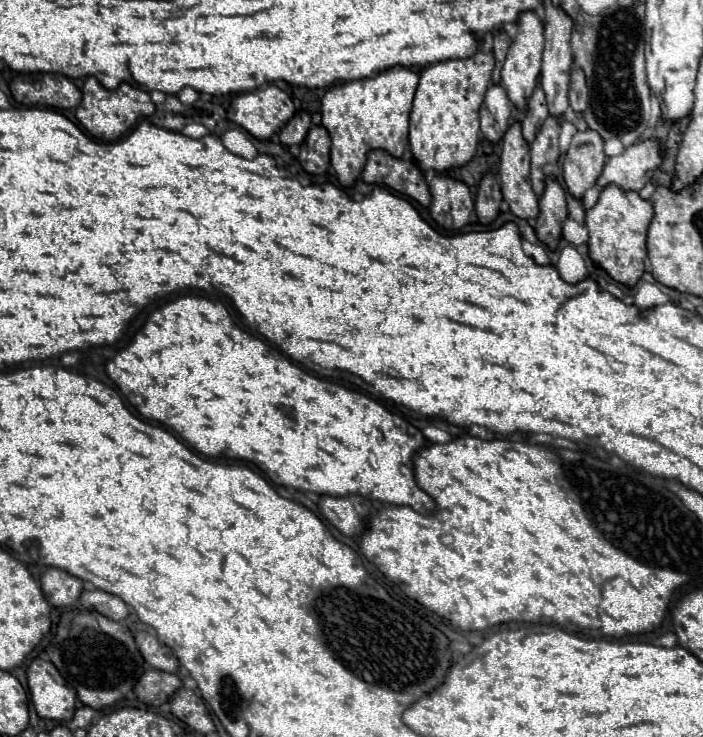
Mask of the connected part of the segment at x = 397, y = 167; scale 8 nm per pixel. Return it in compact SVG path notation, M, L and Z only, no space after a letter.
M371 151L367 167L363 169L363 181L385 185L405 197L415 199L423 207L431 205L429 187L415 161L395 159L385 151Z

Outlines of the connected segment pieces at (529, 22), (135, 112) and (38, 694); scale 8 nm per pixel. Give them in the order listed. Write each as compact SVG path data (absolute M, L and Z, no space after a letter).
M527 11L519 17L519 33L507 53L507 59L503 63L501 71L501 87L505 87L507 97L517 107L519 113L527 111L527 101L533 95L537 87L537 79L541 75L541 57L543 57L543 23L537 19L533 11Z
M87 77L83 85L83 99L81 99L81 105L77 107L77 119L91 137L99 141L117 141L141 117L149 117L153 115L153 111L155 111L155 105L149 99L147 91L133 85L119 85L119 89L109 91L95 77Z
M33 659L27 669L27 685L39 717L71 721L77 695L71 687L67 687L51 661Z

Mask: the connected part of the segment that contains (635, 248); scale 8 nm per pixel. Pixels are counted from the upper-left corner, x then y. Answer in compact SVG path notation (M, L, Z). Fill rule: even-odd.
M607 185L601 189L597 205L587 211L585 227L589 231L589 257L591 261L603 269L613 281L623 283L627 287L635 287L641 275L645 273L647 259L647 229L653 221L653 205L639 197L639 193L623 191L617 185Z

